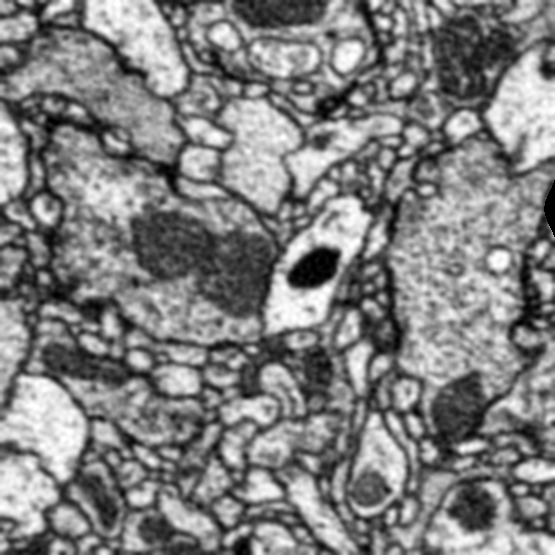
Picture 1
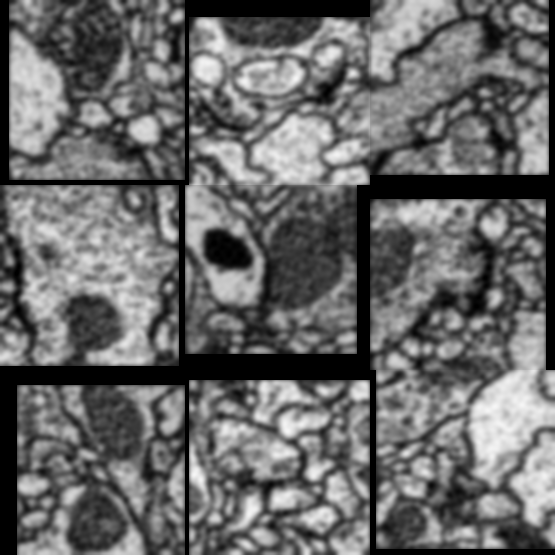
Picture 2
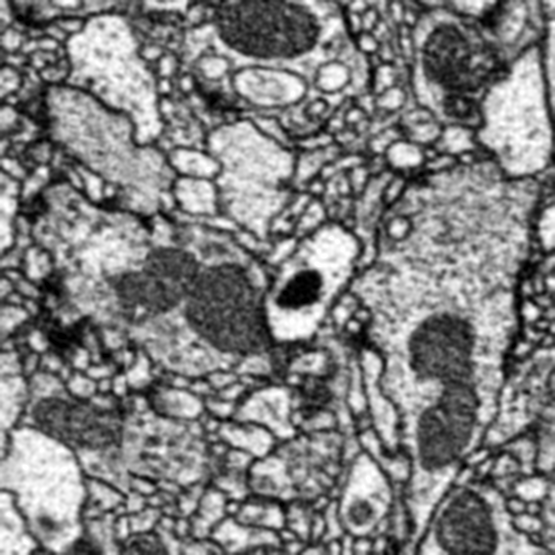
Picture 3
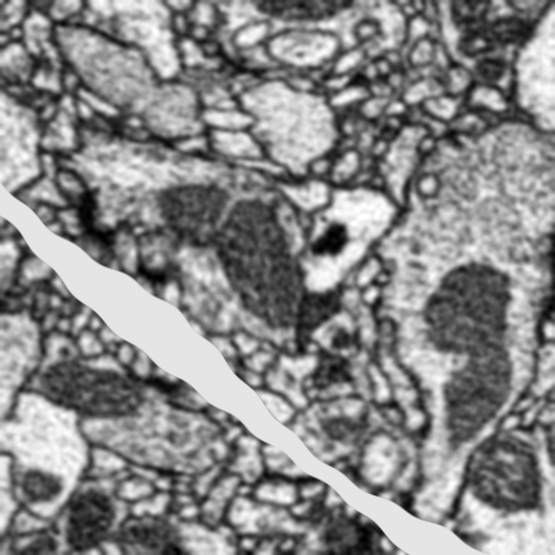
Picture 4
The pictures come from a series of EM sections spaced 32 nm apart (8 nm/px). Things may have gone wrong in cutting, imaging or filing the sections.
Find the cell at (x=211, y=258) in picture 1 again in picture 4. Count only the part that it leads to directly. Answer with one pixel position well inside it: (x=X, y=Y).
(x=237, y=240)

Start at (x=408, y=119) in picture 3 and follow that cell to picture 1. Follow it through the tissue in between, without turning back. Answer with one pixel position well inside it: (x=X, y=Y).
(x=431, y=110)

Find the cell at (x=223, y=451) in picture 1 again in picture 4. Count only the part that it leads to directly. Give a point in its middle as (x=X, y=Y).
(x=247, y=463)

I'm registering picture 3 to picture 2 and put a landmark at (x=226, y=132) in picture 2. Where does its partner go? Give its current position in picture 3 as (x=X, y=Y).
(x=313, y=140)

